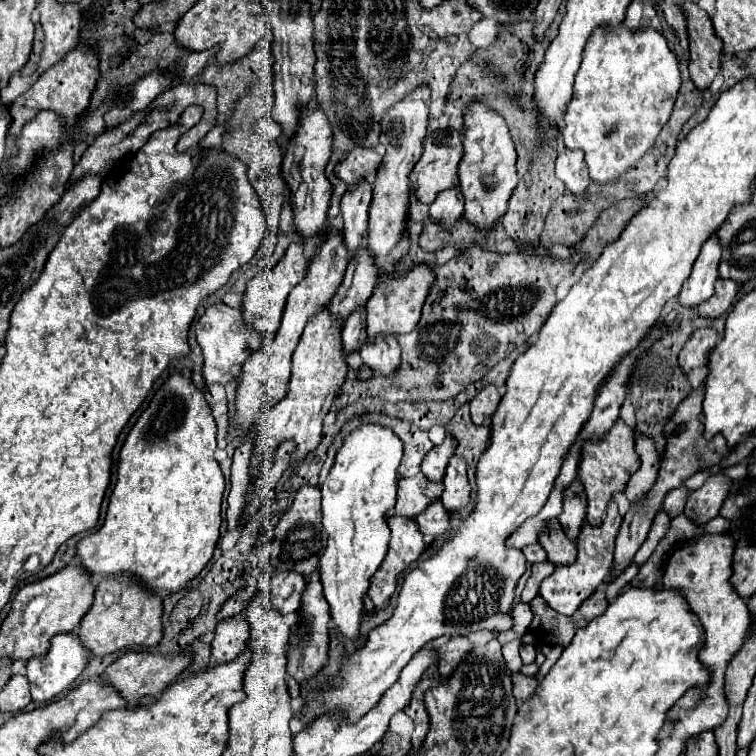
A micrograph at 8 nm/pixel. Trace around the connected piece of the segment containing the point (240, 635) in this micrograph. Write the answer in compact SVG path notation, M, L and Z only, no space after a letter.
M227 618L219 622L215 630L215 640L211 644L213 660L217 664L225 664L233 660L235 656L247 650L247 640L249 640L249 626L245 620Z

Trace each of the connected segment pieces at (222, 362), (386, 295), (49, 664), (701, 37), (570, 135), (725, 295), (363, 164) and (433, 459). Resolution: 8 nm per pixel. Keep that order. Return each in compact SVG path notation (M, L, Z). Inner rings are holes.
M227 304L207 306L205 314L195 324L195 336L205 356L203 378L207 384L227 384L237 378L241 374L243 362L261 346L257 332L243 320L241 308L231 308Z
M427 264L407 270L403 276L387 276L377 282L371 298L367 300L367 336L387 336L387 334L407 334L411 332L421 316L423 302L429 294L431 282L435 282L435 272Z
M77 632L57 634L55 638L51 638L51 646L49 646L47 654L33 658L27 664L27 678L29 678L29 684L31 684L33 700L35 702L47 702L47 700L55 698L57 694L61 694L63 690L67 690L75 682L75 678L83 672L87 662L89 662L89 652L81 644Z
M687 2L687 34L689 34L689 74L699 90L705 90L721 68L721 42L713 32L711 18L697 4Z
M623 22L619 26L599 26L599 30L591 34L583 50L583 62L575 76L573 96L563 116L563 142L567 148L585 150L585 162L591 180L613 182L653 146L659 130L669 120L679 88L681 76L677 68L677 58L669 50L667 40L663 38L663 34L659 34L659 30L651 30L651 26L627 28Z
M717 278L717 282L715 282L715 294L707 302L703 302L703 306L697 306L697 310L703 316L717 318L717 316L725 314L733 306L735 296L737 296L737 284L731 282L731 280Z
M355 146L355 150L349 150L347 156L337 162L335 174L349 186L355 186L363 178L373 182L379 164L381 164L381 156L375 150Z
M447 436L439 446L431 448L427 452L427 456L423 458L421 472L425 474L425 478L431 478L431 482L441 482L447 462L453 454L455 454L455 440L451 436Z

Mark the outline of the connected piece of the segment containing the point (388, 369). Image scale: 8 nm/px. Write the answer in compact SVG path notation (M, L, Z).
M387 336L387 338L375 338L375 342L365 340L361 344L359 354L361 354L363 362L373 368L375 374L389 376L399 366L401 350L399 350L397 338L395 336Z

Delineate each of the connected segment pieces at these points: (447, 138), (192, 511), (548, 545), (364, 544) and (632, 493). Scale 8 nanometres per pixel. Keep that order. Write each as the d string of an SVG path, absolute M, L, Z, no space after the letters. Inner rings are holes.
M447 128L447 130L449 132L441 134L441 138L439 138L439 130L433 130L427 134L423 156L409 174L411 188L417 196L417 200L423 204L431 204L439 192L457 186L457 166L463 156L463 144L461 144L461 134L455 128Z
M171 374L159 386L149 406L145 412L141 412L139 420L131 428L119 454L117 484L109 498L105 522L97 532L79 542L75 562L79 562L85 570L91 570L97 580L119 572L133 572L147 588L155 592L181 590L205 568L219 540L219 514L225 478L213 456L215 450L217 426L205 400L205 392L197 388L193 380L181 374Z
M551 520L551 522L547 522L547 526L541 528L539 544L545 548L545 552L553 564L569 564L569 562L575 562L575 558L577 558L575 542L571 542L565 536L565 532L557 520Z
M361 424L345 436L343 446L337 450L335 464L327 480L321 484L323 526L329 534L329 544L319 560L319 572L325 598L331 606L333 624L349 638L359 636L363 596L371 576L387 554L387 510L395 506L401 456L403 442L391 428L381 424Z
M635 430L635 446L637 446L637 456L639 456L639 470L629 478L623 494L627 496L627 500L631 504L641 502L651 486L657 480L659 474L659 454L655 450L655 442L651 442L651 438L647 438L645 434L639 434L639 430Z

